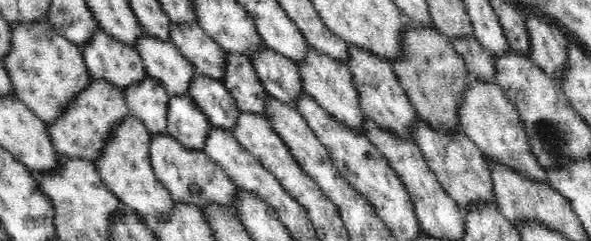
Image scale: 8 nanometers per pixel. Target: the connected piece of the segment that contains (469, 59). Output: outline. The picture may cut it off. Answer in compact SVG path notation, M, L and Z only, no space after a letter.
M457 36L452 39L452 45L463 57L471 78L481 82L495 83L495 56L475 36Z

